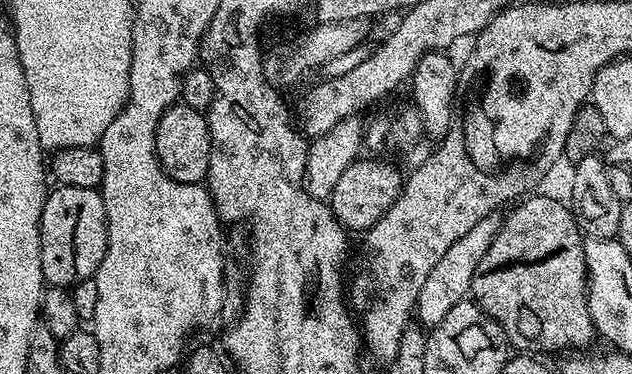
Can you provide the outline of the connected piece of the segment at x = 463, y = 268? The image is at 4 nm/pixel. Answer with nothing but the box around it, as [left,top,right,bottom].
[415,214,500,329]

